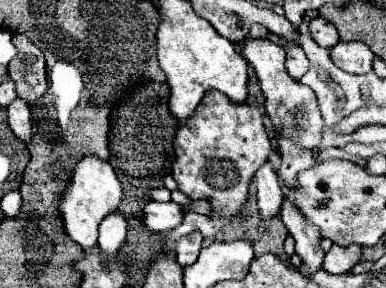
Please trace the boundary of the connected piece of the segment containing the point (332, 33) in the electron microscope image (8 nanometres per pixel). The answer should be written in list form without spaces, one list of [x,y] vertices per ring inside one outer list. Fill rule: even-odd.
[[[317,16],[309,22],[309,30],[311,30],[311,38],[323,48],[333,48],[339,42],[339,34],[337,34],[335,26],[321,16]]]

